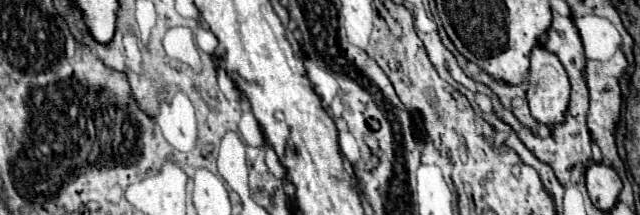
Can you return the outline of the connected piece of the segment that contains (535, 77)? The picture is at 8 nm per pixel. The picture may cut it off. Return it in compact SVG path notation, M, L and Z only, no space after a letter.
M535 47L531 53L531 75L527 83L527 101L531 115L537 123L545 125L547 129L553 129L557 123L565 121L565 113L569 107L569 79L561 65L561 61L545 51L545 47Z

